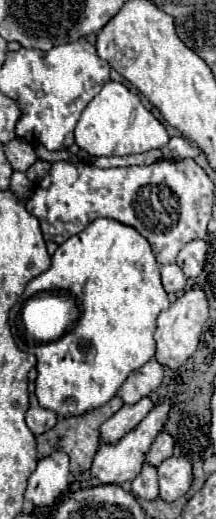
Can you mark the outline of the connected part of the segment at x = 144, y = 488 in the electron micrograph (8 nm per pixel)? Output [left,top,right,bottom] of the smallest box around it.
[131,464,159,500]

